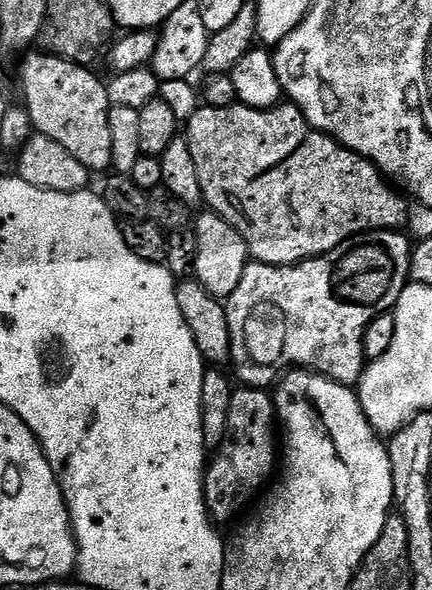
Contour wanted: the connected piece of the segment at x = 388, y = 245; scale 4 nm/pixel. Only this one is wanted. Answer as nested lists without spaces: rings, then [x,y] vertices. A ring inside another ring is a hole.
[[[368,230],[365,234],[355,234],[353,238],[344,240],[336,248],[332,248],[332,252],[322,254],[319,258],[306,258],[303,262],[297,262],[295,266],[269,266],[263,262],[247,261],[244,276],[240,276],[240,284],[236,284],[236,292],[232,292],[224,302],[226,315],[228,316],[228,332],[232,332],[229,365],[234,366],[235,371],[233,370],[233,373],[236,378],[236,373],[238,373],[239,383],[242,386],[270,388],[291,368],[301,368],[303,370],[313,370],[316,374],[325,374],[333,382],[339,382],[342,386],[357,387],[358,381],[362,378],[362,371],[368,365],[365,354],[366,329],[381,314],[388,314],[393,311],[395,304],[400,300],[400,292],[404,292],[404,288],[410,282],[412,242],[405,233],[403,234],[398,230]]]

